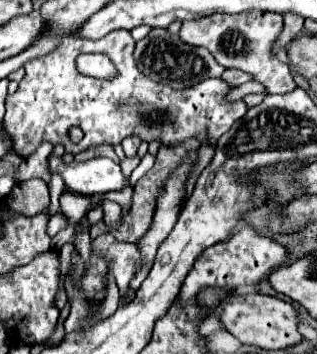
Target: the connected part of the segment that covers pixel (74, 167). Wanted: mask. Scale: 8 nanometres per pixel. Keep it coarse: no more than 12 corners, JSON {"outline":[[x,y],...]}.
{"outline":[[50,157],[50,173],[82,195],[118,191],[128,185],[106,157],[64,163]]}

